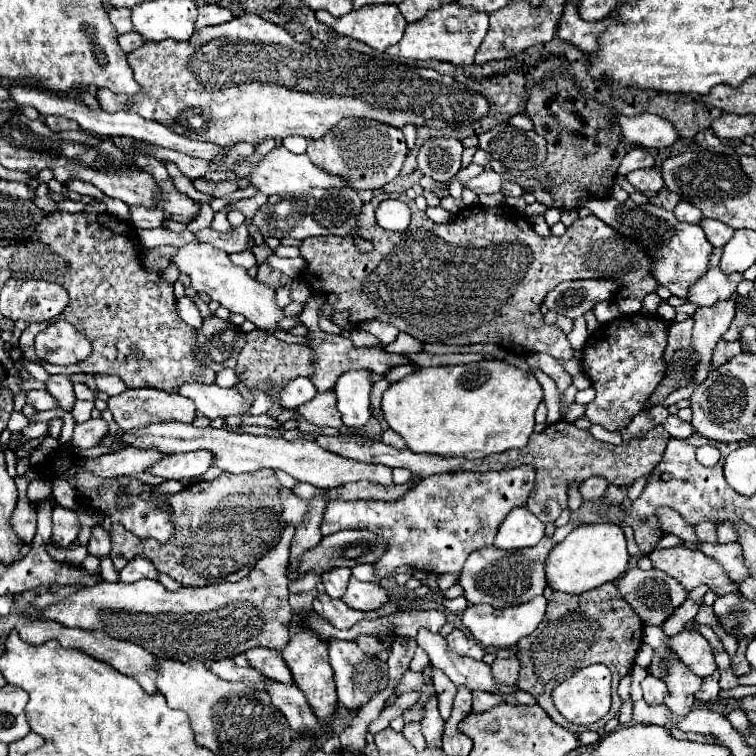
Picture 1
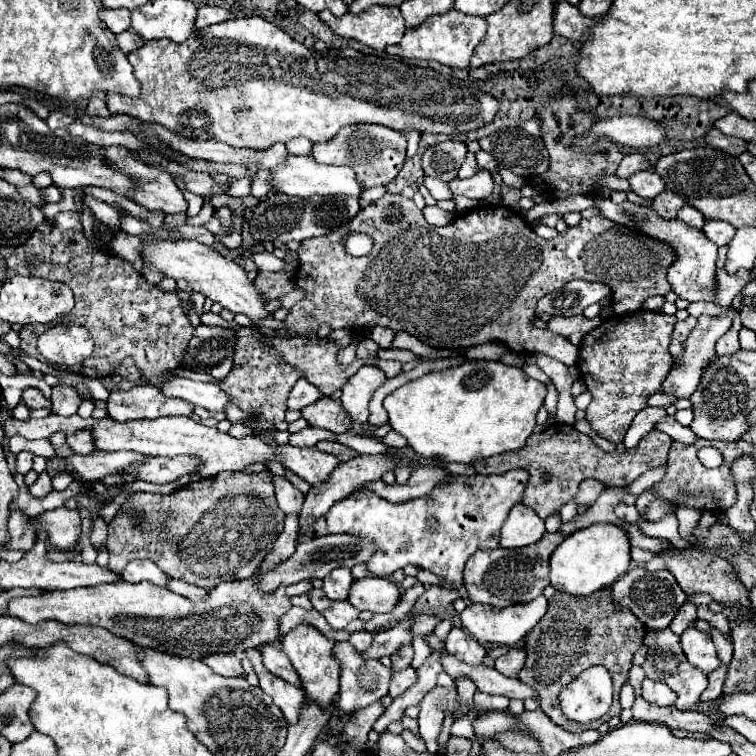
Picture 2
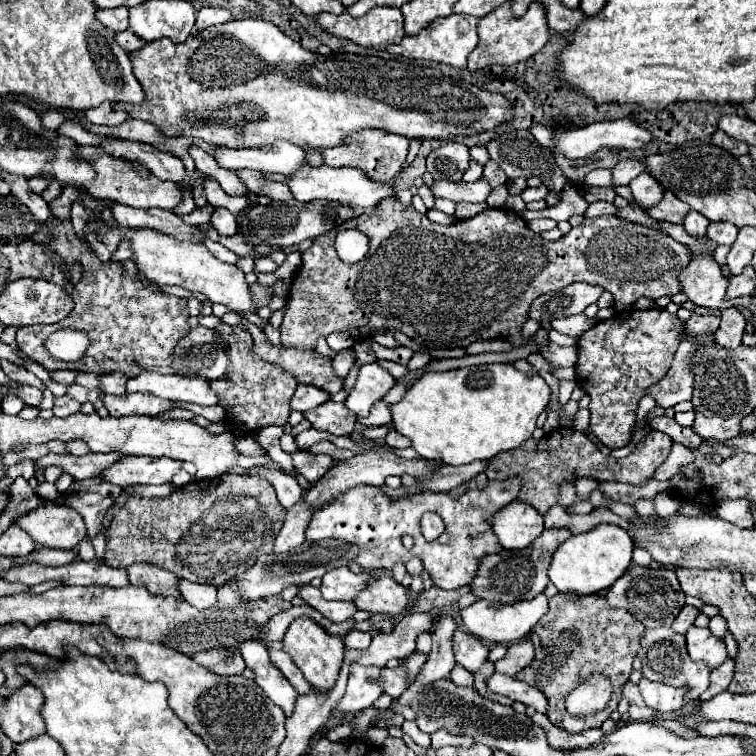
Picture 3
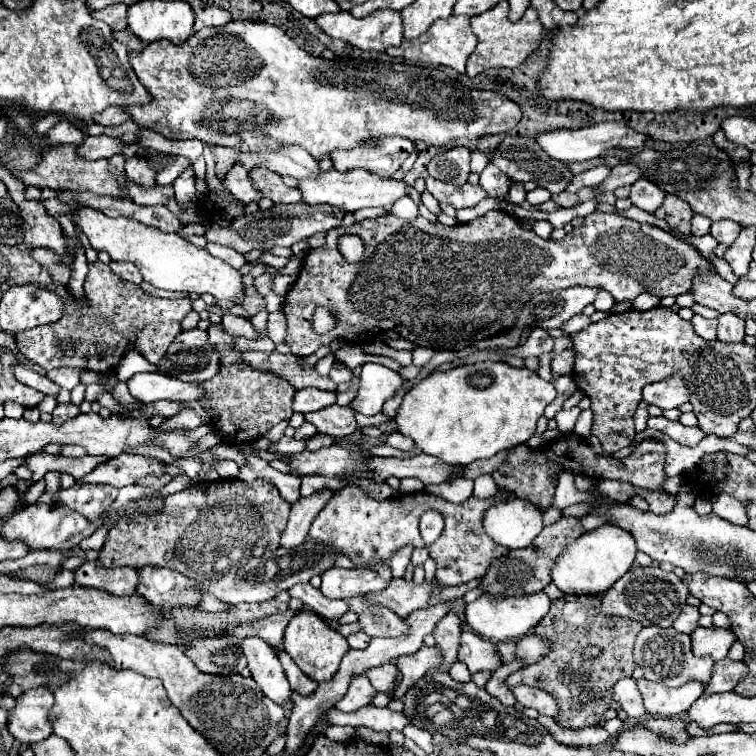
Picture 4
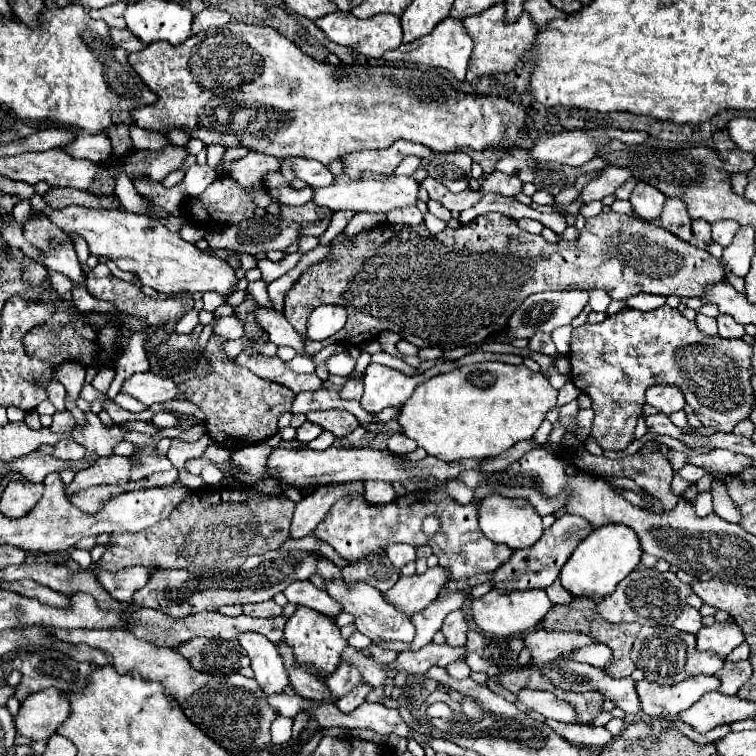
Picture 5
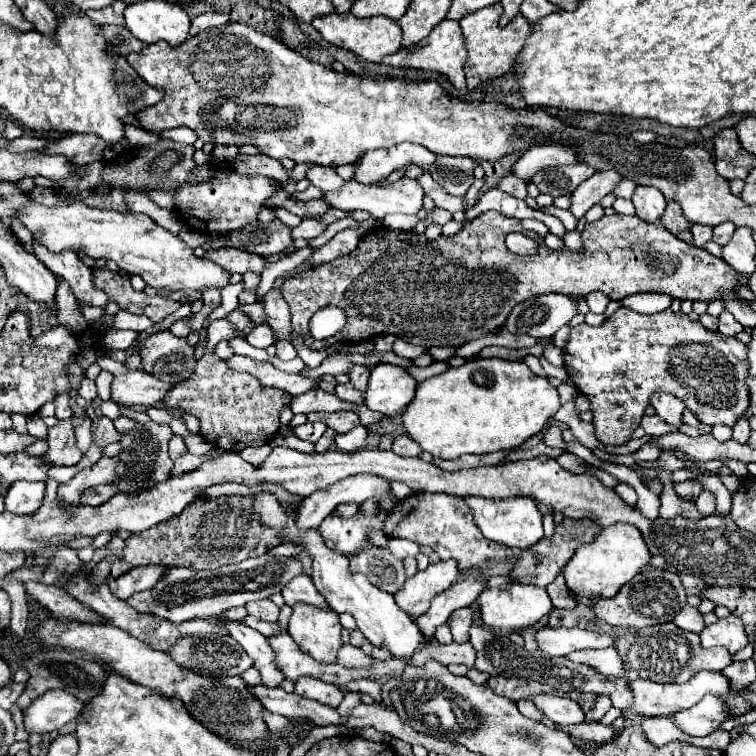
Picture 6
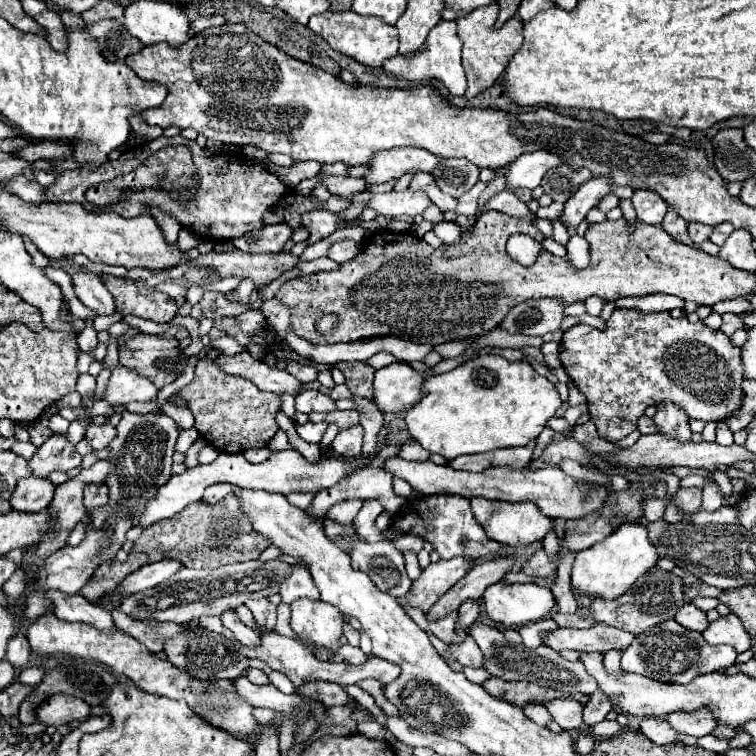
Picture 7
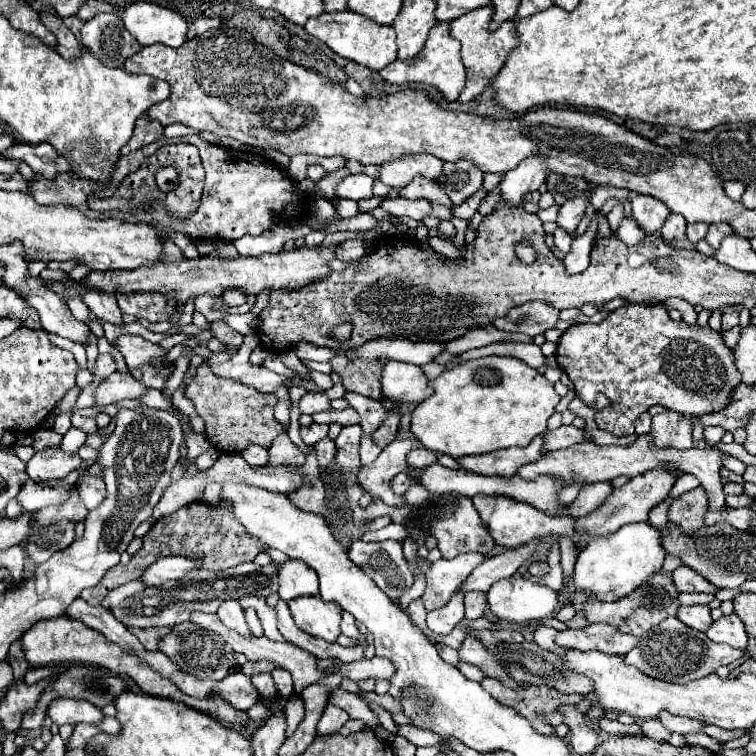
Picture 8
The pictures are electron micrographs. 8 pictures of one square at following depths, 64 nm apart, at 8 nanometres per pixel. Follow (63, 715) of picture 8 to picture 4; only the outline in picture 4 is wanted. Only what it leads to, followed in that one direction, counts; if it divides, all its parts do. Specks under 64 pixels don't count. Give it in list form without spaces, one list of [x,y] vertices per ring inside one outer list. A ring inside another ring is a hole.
[[[32,688],[16,698],[16,708],[8,712],[8,730],[24,744],[40,742],[52,734],[48,712],[54,704],[50,688]]]

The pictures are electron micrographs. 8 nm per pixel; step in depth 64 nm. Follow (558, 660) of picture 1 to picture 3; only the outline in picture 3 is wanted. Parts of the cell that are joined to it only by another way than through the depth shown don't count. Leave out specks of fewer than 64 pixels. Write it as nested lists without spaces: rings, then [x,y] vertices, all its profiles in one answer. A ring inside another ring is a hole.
[[[556,594],[550,598],[550,610],[544,614],[544,620],[536,624],[530,632],[530,640],[536,646],[534,666],[528,666],[516,674],[516,680],[528,682],[538,688],[548,698],[548,712],[552,723],[568,732],[582,732],[592,728],[600,728],[606,718],[616,710],[620,700],[620,688],[628,680],[632,672],[632,662],[638,650],[640,634],[644,632],[644,624],[634,620],[624,610],[614,610],[608,606],[606,598],[600,594],[592,596],[568,596]],[[588,674],[604,674],[612,682],[612,700],[610,704],[596,714],[590,716],[572,716],[564,708],[564,700],[572,688],[576,688]]]

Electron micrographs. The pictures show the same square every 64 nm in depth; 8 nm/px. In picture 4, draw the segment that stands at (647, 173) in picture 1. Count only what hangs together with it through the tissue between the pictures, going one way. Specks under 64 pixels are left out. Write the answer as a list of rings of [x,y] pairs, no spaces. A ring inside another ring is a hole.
[[[640,178],[638,182],[634,182],[634,184],[632,184],[632,190],[630,190],[630,200],[632,200],[632,204],[638,206],[640,210],[648,212],[648,214],[654,214],[656,208],[660,208],[664,196],[666,196],[666,194],[664,194],[656,184],[648,182],[646,178]]]

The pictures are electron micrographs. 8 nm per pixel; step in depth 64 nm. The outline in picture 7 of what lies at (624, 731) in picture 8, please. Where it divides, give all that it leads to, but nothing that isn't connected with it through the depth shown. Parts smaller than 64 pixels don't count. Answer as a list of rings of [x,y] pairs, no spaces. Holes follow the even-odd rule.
[[[604,720],[592,728],[588,728],[596,738],[612,738],[616,734],[620,734],[624,728],[618,724],[618,722],[610,722],[610,720]]]

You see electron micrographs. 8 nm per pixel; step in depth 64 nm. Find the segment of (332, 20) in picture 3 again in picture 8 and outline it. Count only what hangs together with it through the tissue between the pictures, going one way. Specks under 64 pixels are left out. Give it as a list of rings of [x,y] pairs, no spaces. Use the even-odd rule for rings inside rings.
[[[344,10],[344,12],[334,12],[334,14],[320,14],[316,18],[310,18],[304,24],[306,32],[314,38],[318,38],[320,42],[324,42],[330,50],[334,50],[338,56],[348,58],[352,62],[358,62],[370,70],[380,70],[388,64],[392,64],[392,60],[396,60],[396,32],[392,26],[380,26],[376,22],[372,22],[370,18]]]

